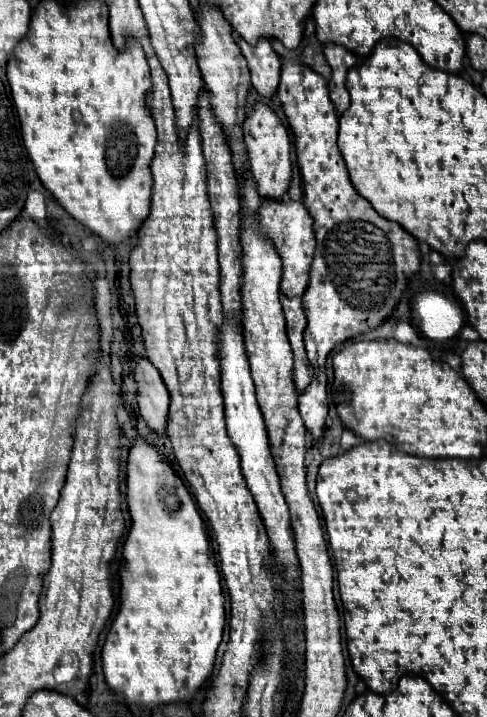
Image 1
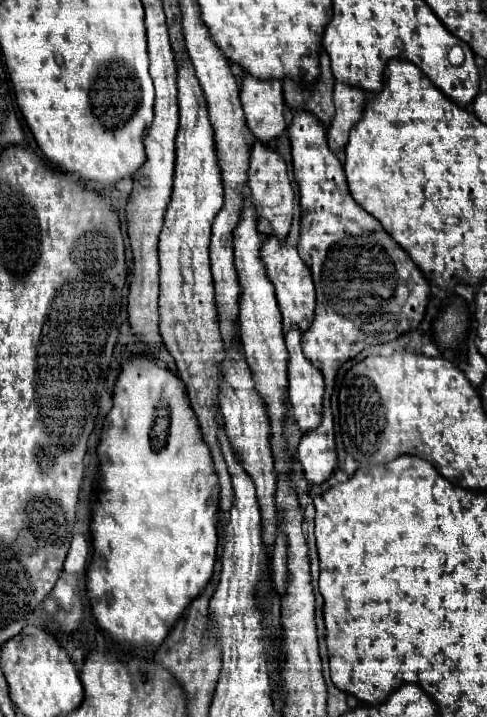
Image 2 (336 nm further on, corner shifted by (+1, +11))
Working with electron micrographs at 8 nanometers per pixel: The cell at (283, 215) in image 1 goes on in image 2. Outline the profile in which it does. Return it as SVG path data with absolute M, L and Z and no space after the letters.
M265 235L263 247L261 247L263 263L267 267L267 277L275 285L275 297L283 315L283 329L289 329L289 325L297 323L301 331L305 331L313 321L315 311L315 287L311 279L311 271L303 263L303 259L297 253L297 245L291 245L287 239L277 239L273 235Z

